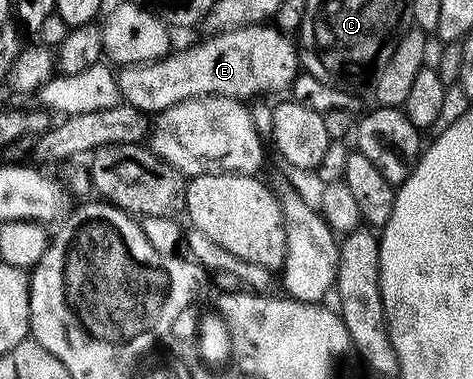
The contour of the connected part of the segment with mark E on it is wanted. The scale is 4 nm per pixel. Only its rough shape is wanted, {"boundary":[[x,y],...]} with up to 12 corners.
{"boundary":[[269,23],[117,71],[157,114],[197,96],[289,89],[297,43]]}

